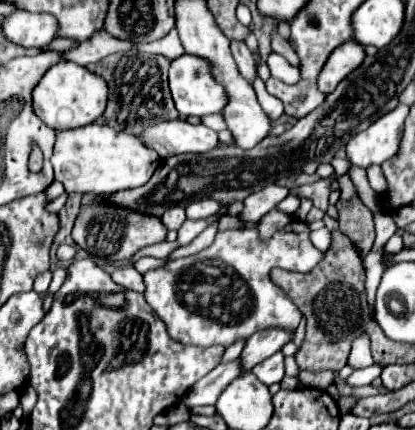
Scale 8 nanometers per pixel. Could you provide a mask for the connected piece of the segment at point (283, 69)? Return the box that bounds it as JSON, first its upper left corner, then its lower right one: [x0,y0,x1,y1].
[268,54,298,84]

